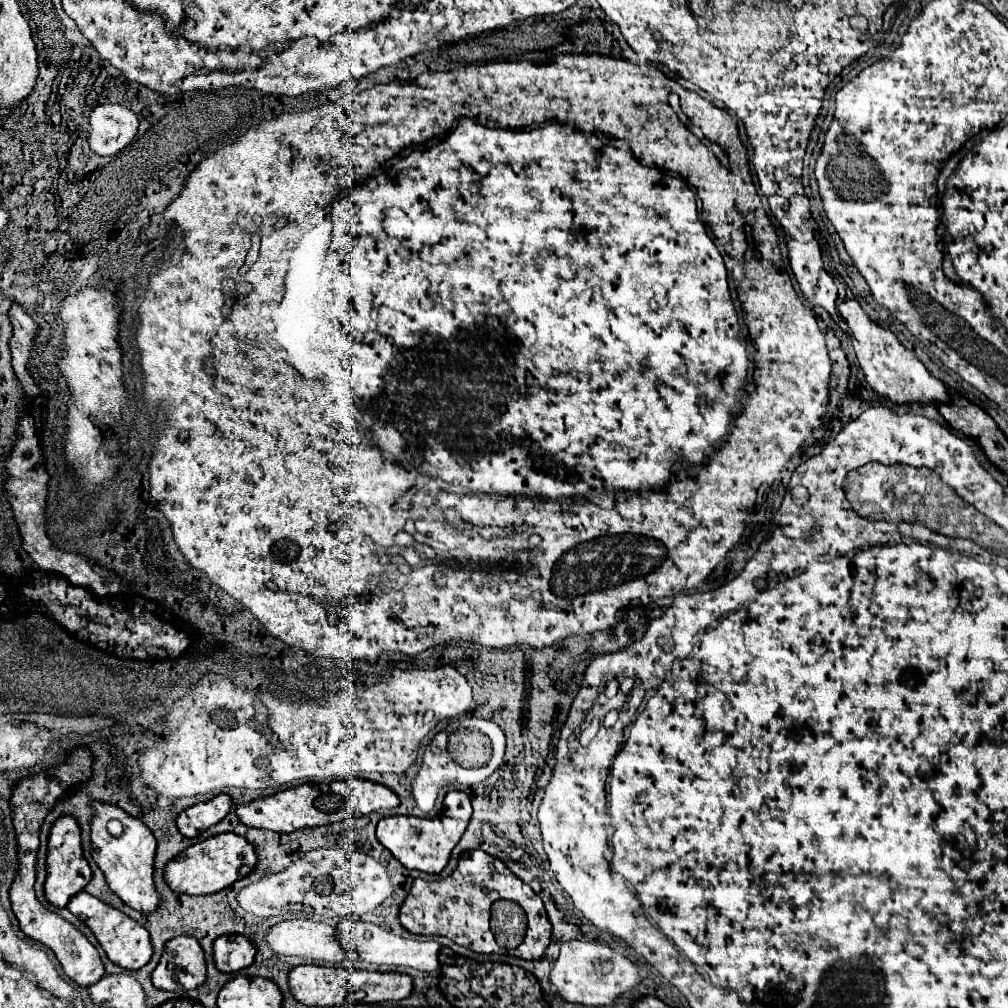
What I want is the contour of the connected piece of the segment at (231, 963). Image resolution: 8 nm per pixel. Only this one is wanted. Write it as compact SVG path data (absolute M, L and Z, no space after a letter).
M222 935L214 941L216 969L222 973L234 973L254 963L254 945L242 935Z

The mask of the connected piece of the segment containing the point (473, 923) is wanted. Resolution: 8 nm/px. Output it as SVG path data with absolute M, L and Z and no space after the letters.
M470 851L460 857L456 871L448 879L438 881L424 881L416 879L408 897L400 907L400 923L418 935L444 935L454 943L468 947L476 953L500 953L498 943L492 937L488 927L490 921L490 905L498 899L516 901L528 917L528 931L526 941L516 949L516 957L520 959L540 959L546 951L552 935L552 925L546 917L544 903L536 897L536 893L514 873L502 865L496 857L484 851Z

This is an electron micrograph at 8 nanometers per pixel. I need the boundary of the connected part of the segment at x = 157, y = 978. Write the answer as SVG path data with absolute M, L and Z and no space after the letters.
M174 937L164 945L164 955L152 971L152 983L164 991L196 989L206 981L206 961L200 943L194 937Z

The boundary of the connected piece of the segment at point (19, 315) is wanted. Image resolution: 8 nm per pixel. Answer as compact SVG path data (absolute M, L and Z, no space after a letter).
M12 303L10 307L10 323L12 323L12 339L10 339L10 351L12 351L12 367L14 373L24 389L24 393L36 395L40 393L38 385L28 373L28 359L32 351L32 341L36 337L36 323L24 313L24 309L18 303Z

